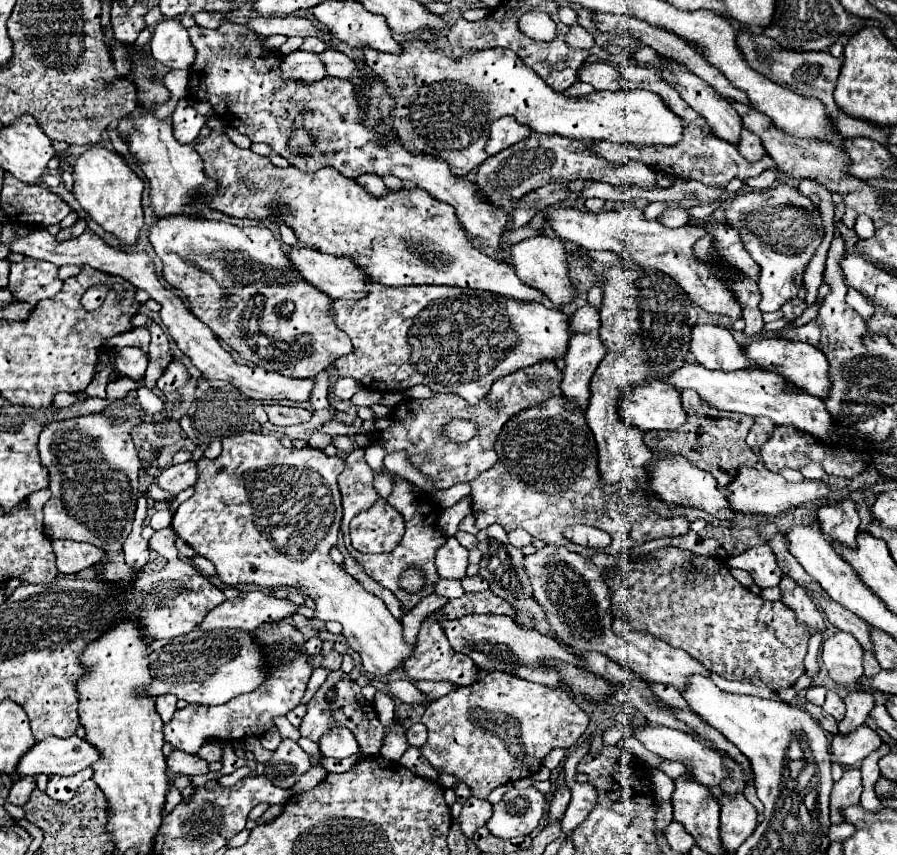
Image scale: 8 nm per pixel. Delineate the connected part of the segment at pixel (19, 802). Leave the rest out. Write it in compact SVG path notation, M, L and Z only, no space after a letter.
M19 779L15 781L15 785L11 787L11 793L9 793L9 803L17 805L17 807L23 807L31 795L31 791L35 789L35 779Z

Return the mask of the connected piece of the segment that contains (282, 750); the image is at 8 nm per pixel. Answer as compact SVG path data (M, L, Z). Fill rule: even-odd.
M283 739L275 755L271 757L265 775L271 779L273 785L291 789L299 781L299 777L309 769L311 769L309 755L295 741Z

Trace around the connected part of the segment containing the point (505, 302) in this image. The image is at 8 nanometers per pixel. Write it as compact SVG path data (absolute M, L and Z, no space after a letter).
M367 283L367 295L359 301L333 301L331 303L331 313L333 319L337 323L339 329L343 329L351 341L353 341L353 353L347 357L339 357L333 363L333 369L337 375L341 377L353 377L355 381L359 381L363 387L373 389L373 391L407 391L409 387L415 385L425 385L435 393L455 393L461 395L463 399L467 399L471 405L475 405L481 397L487 395L487 391L491 389L493 381L497 381L503 375L509 375L517 369L523 369L531 363L537 361L545 361L545 359L557 359L561 355L565 355L567 351L567 343L569 343L569 325L567 325L567 315L563 315L559 309L547 309L543 303L521 303L521 301L513 301L507 297L499 297L487 291L473 291L473 289L459 289L459 287L431 287L431 285L419 285L419 287L387 287L387 285L379 285L379 283Z

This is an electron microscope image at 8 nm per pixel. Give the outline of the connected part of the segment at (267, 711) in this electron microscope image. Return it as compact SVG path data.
M281 619L279 623L263 623L255 629L253 639L259 643L263 661L267 667L267 679L253 693L239 695L223 705L207 707L189 703L183 709L177 709L173 719L165 725L165 741L169 741L175 749L185 753L195 753L209 739L219 741L235 741L235 739L251 739L263 737L273 727L273 719L279 715L287 715L293 707L297 707L305 695L307 681L313 673L313 661L321 661L321 655L309 655L305 651L303 633L293 627L289 621Z

